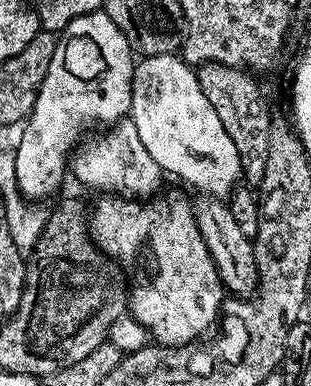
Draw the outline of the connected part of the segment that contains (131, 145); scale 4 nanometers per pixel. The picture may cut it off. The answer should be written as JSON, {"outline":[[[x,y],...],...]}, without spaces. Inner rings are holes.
{"outline":[[[132,119],[118,120],[106,132],[109,133],[102,140],[87,145],[85,149],[82,147],[72,157],[72,175],[74,172],[87,187],[101,188],[97,190],[105,194],[120,194],[125,198],[156,197],[153,195],[161,188],[163,173],[159,162],[155,162],[155,158],[147,154],[147,146],[143,146],[139,130],[133,125]]]}

